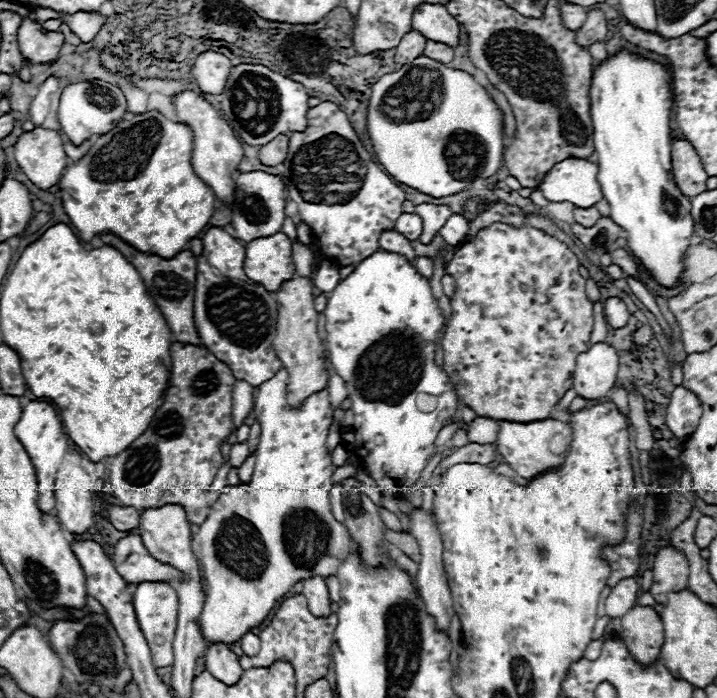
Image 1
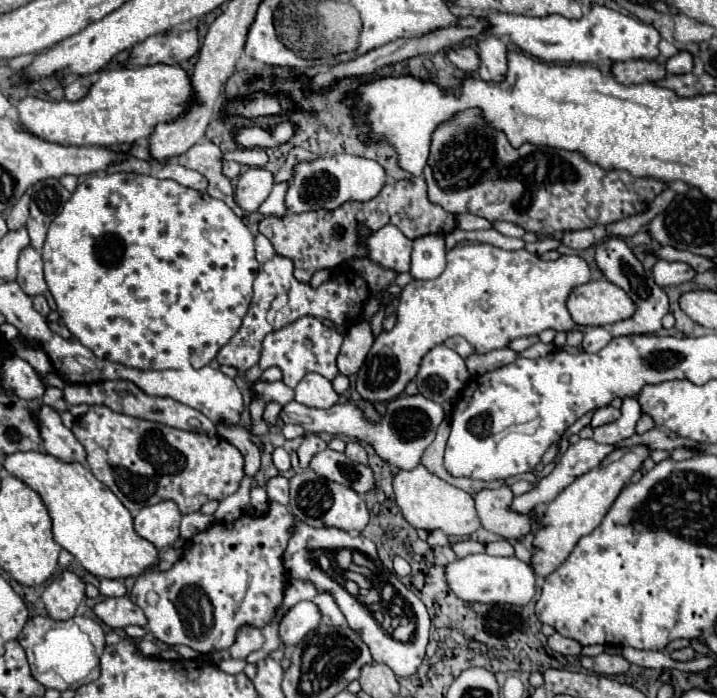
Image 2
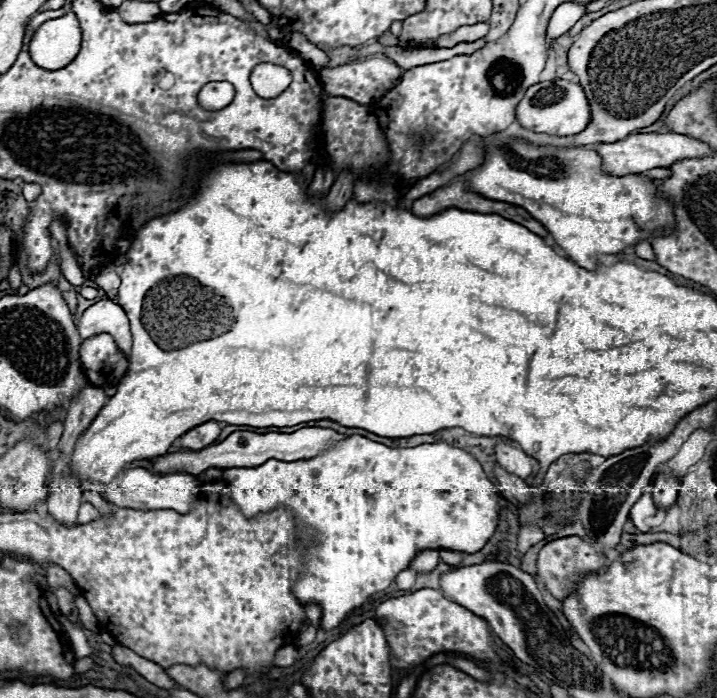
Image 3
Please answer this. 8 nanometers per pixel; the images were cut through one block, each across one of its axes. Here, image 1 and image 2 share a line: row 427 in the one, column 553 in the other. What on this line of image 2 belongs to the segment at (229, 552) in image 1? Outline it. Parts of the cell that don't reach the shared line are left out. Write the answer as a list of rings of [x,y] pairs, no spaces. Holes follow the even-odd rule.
[[[464,244],[452,248],[446,258],[448,258],[446,270],[438,278],[412,280],[406,288],[402,288],[396,326],[390,332],[382,330],[378,334],[364,366],[356,374],[356,392],[364,400],[376,404],[398,398],[408,386],[408,382],[412,382],[414,376],[418,374],[424,354],[436,344],[444,344],[444,340],[450,336],[464,336],[478,354],[484,354],[496,348],[506,348],[506,344],[514,338],[540,334],[542,330],[548,328],[556,332],[568,332],[572,328],[584,330],[582,326],[574,324],[574,320],[566,310],[566,298],[570,290],[590,280],[590,268],[578,254],[560,256],[558,260],[546,262],[526,250],[508,252],[490,244]]]

